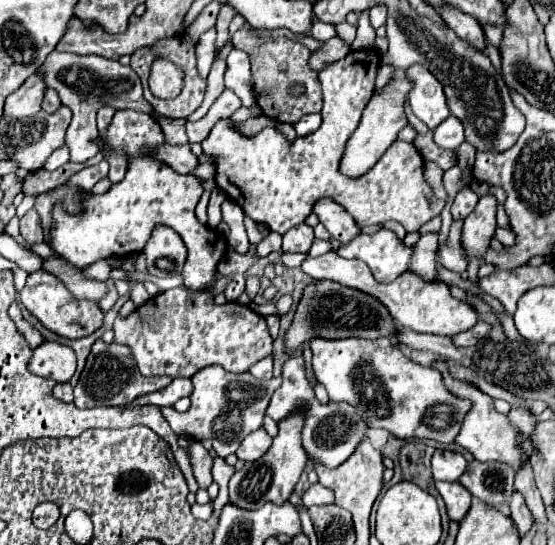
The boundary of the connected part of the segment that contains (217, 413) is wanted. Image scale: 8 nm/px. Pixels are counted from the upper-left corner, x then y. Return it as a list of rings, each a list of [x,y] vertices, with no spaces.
[[[210,365],[210,367],[200,369],[192,377],[192,385],[194,385],[194,391],[190,395],[192,405],[188,411],[178,413],[173,407],[162,406],[162,414],[178,435],[188,437],[188,433],[192,433],[192,437],[196,437],[198,441],[210,439],[218,457],[228,457],[230,453],[234,453],[238,449],[240,441],[248,433],[262,427],[266,407],[270,403],[272,393],[280,385],[280,377],[278,377],[278,381],[276,379],[260,381],[260,379],[252,377],[250,373],[236,375],[236,373],[224,371],[220,365]]]

